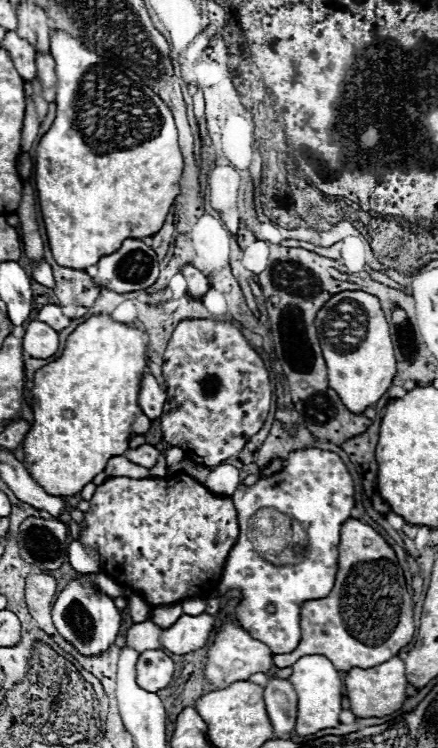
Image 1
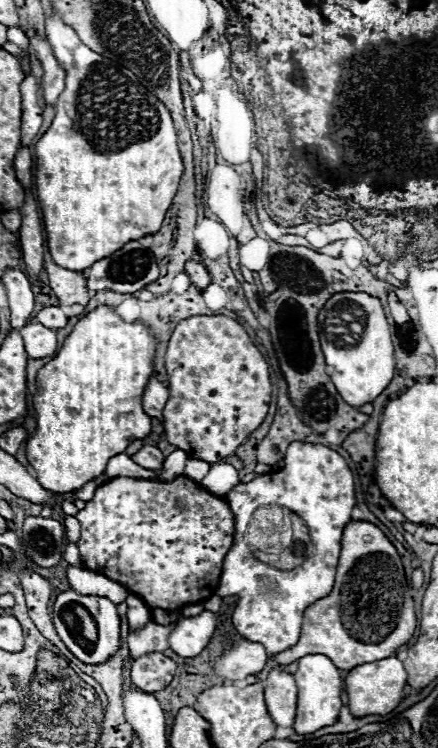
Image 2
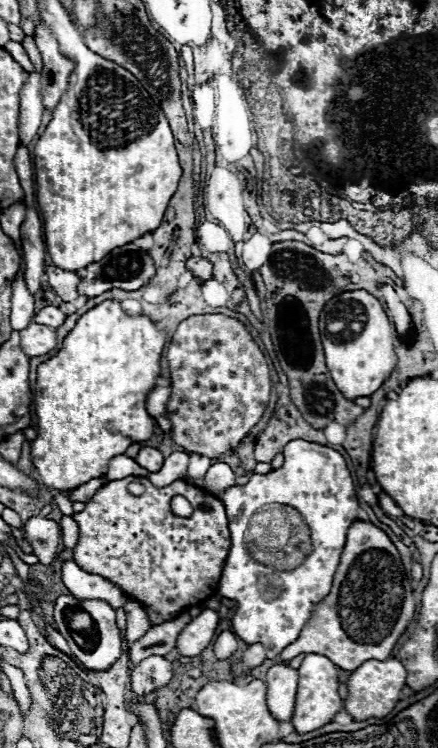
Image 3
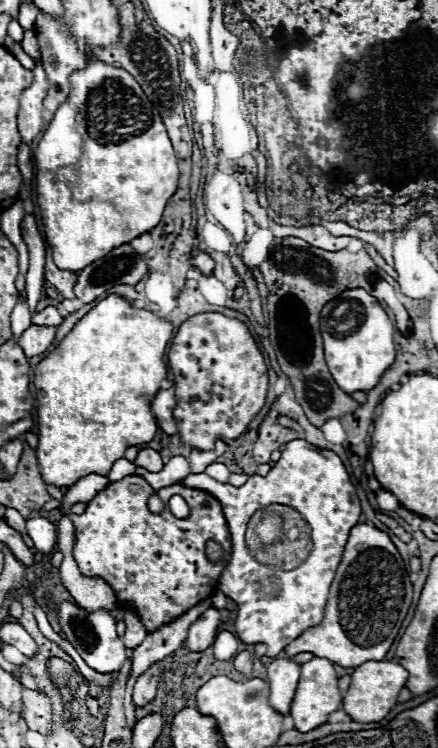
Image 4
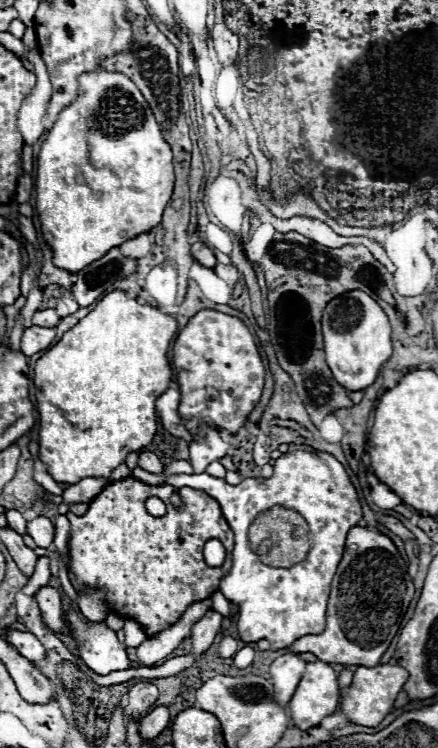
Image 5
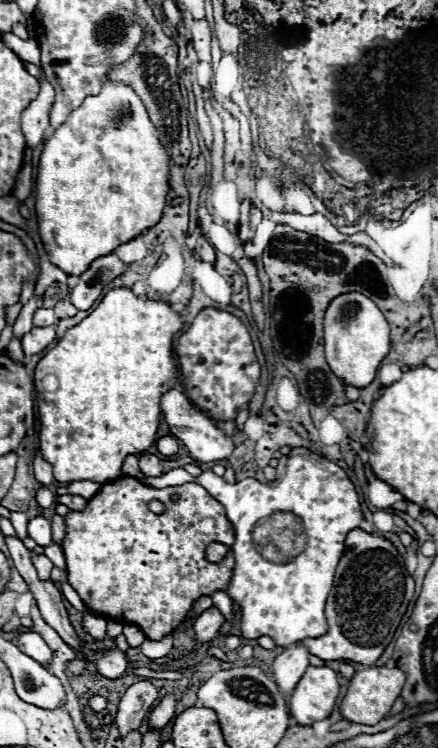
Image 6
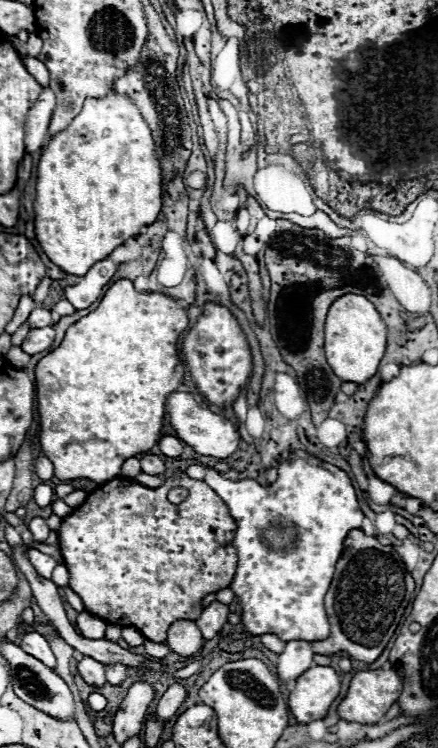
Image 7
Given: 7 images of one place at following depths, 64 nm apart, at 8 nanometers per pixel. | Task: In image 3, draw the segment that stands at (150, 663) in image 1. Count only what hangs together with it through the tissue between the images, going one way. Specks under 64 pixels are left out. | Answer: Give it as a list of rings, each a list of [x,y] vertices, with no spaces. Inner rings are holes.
[[[150,656],[132,668],[132,692],[142,698],[166,686],[172,678],[172,664],[162,656]]]

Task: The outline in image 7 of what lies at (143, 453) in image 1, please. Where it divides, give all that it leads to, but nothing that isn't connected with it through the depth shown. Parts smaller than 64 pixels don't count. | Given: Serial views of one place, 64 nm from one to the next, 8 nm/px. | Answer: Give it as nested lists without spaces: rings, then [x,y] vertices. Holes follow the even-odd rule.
[[[148,454],[148,456],[144,456],[140,462],[142,462],[142,472],[146,472],[146,474],[158,476],[158,474],[166,472],[166,462],[164,462],[162,458],[154,456],[154,454]]]

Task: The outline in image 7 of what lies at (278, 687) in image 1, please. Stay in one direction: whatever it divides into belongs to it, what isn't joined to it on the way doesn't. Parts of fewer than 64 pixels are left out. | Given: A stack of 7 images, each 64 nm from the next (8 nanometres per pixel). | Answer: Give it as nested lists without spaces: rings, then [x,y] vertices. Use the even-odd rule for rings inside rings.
[[[290,640],[284,648],[284,652],[278,658],[278,676],[284,680],[284,684],[294,682],[302,672],[306,672],[312,666],[314,652],[312,642],[308,640]]]

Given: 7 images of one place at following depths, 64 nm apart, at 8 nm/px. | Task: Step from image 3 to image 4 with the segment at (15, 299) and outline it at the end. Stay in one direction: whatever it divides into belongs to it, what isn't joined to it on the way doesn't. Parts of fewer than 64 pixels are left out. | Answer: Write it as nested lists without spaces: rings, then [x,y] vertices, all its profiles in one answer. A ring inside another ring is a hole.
[[[18,298],[14,310],[12,310],[12,336],[14,338],[20,338],[22,336],[22,330],[26,330],[26,326],[30,326],[32,318],[32,312],[28,310],[28,304],[26,300]]]

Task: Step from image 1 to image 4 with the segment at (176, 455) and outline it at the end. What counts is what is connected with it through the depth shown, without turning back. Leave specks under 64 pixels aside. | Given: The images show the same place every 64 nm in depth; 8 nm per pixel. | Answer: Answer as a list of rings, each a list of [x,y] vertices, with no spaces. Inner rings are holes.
[[[174,456],[170,458],[168,464],[164,464],[164,468],[160,472],[146,472],[144,470],[144,480],[154,488],[160,490],[164,486],[172,486],[176,482],[180,482],[182,478],[186,478],[186,474],[190,474],[190,464],[184,456]]]

